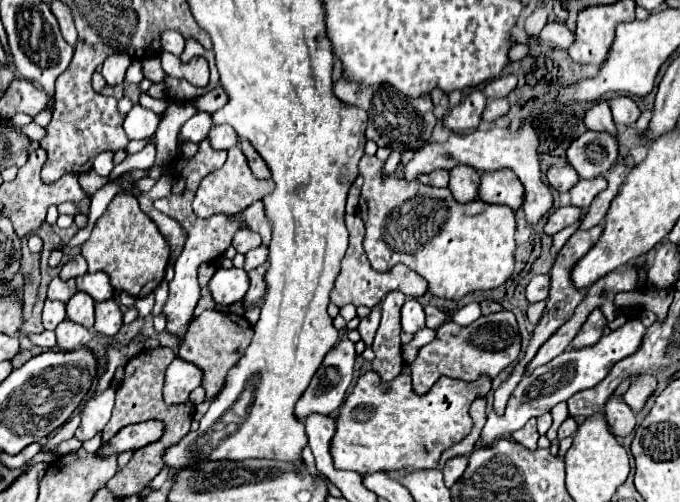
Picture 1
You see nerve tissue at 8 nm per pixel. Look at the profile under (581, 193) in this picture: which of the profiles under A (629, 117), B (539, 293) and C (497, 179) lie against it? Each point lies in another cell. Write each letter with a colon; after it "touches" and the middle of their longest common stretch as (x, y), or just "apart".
A: apart
B: apart
C: apart

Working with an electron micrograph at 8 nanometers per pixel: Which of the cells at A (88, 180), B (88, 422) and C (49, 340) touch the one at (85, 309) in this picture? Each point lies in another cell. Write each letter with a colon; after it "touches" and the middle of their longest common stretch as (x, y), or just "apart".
A: apart
B: apart
C: apart

